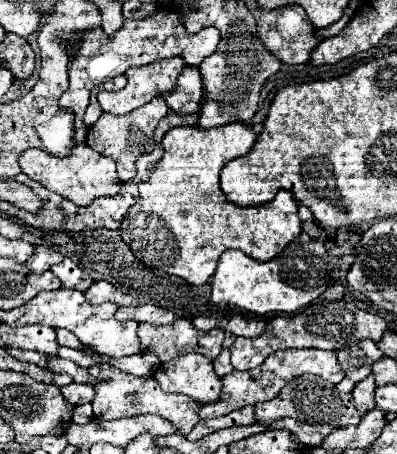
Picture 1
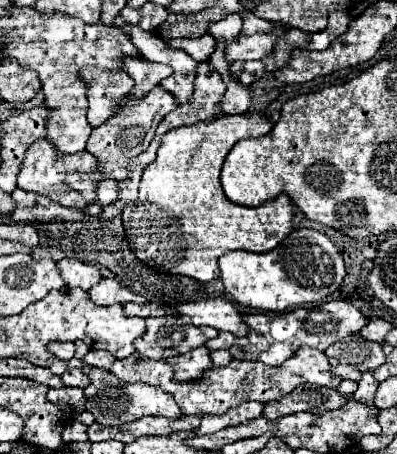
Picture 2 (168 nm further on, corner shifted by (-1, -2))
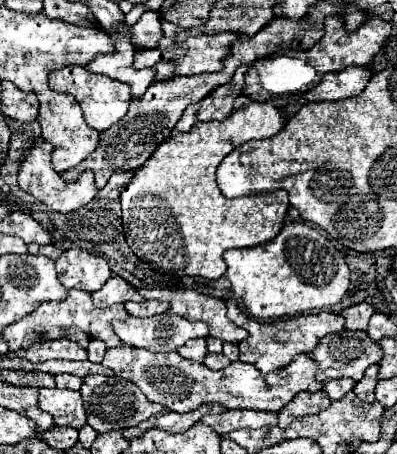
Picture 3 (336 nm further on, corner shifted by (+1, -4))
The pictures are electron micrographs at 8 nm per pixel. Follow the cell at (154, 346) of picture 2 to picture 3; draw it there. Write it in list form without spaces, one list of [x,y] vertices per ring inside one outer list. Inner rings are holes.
[[[170,312],[150,318],[128,316],[126,320],[114,320],[112,326],[122,342],[134,348],[148,348],[152,352],[178,350],[192,338],[208,336],[208,326],[204,322],[190,322]]]

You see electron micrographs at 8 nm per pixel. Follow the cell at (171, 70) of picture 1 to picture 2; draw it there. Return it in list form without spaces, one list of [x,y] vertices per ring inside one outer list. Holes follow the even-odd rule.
[[[126,58],[124,64],[124,72],[136,82],[136,88],[132,88],[132,92],[122,100],[118,110],[124,110],[130,100],[142,100],[152,88],[156,88],[164,78],[172,74],[170,66],[154,64],[144,58]]]

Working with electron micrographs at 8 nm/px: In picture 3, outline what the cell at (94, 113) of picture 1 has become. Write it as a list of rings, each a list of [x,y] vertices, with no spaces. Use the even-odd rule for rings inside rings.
[[[68,66],[68,68],[60,68],[60,70],[50,72],[48,86],[54,92],[72,94],[78,100],[78,104],[82,106],[86,122],[98,132],[108,130],[112,124],[116,124],[128,112],[128,102],[132,100],[128,84],[112,80],[108,76],[102,76],[102,74],[90,74],[84,66]]]

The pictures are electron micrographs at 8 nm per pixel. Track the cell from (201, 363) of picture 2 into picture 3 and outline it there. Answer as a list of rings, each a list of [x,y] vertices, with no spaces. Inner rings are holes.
[[[196,338],[196,340],[188,340],[188,344],[180,346],[178,348],[180,356],[184,358],[190,358],[194,362],[202,362],[204,356],[208,354],[208,348],[206,348],[206,340],[204,338]]]

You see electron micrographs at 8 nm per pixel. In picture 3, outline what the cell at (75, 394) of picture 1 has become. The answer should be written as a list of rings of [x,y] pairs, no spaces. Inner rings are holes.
[[[40,388],[38,406],[54,418],[58,426],[72,426],[80,430],[86,424],[86,412],[82,396],[76,390],[60,388]]]

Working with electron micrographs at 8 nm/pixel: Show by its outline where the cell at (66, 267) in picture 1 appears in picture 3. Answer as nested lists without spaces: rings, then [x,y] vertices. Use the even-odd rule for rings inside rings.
[[[70,248],[60,254],[56,260],[56,272],[58,280],[66,288],[78,288],[86,292],[96,292],[106,284],[108,278],[112,278],[110,264],[94,254],[88,254],[80,248]]]

